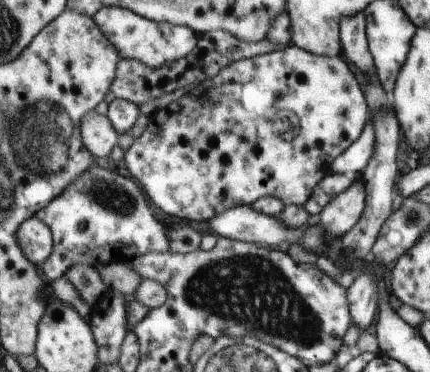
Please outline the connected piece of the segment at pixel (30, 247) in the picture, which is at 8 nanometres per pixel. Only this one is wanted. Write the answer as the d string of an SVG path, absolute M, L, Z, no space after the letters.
M36 216L28 218L18 228L16 236L20 238L20 248L24 250L24 256L32 260L32 264L40 266L53 247L52 232L44 222Z

